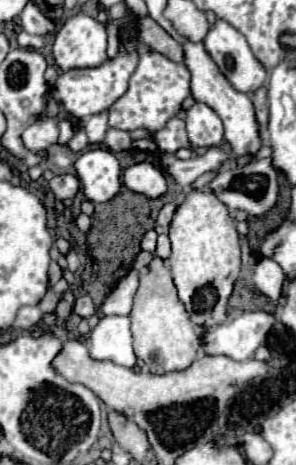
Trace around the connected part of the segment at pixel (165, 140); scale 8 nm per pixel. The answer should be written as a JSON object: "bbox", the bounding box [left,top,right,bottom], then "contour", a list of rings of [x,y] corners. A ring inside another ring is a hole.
{"bbox":[152,117,196,153],"contour":[[[172,117],[162,129],[152,133],[152,139],[160,147],[160,151],[168,153],[176,153],[178,149],[190,149],[190,151],[196,149],[186,135],[186,123],[182,117]]]}

